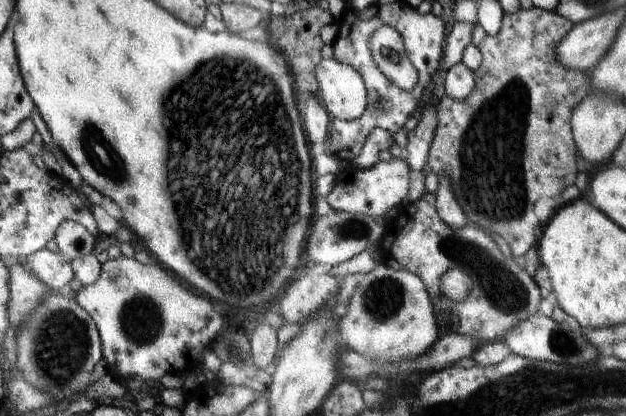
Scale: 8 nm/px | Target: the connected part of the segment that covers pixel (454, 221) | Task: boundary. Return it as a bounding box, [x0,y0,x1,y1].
[435,176,471,231]

